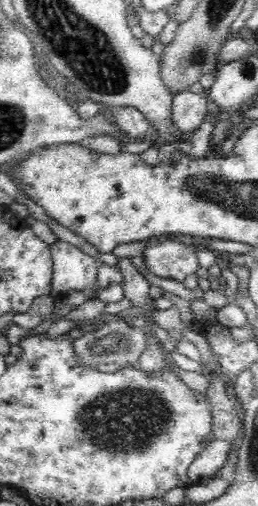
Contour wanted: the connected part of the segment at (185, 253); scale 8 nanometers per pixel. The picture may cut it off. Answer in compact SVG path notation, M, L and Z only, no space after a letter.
M163 238L151 242L144 250L144 260L149 271L161 279L174 279L184 283L187 275L201 268L196 250L177 238Z

